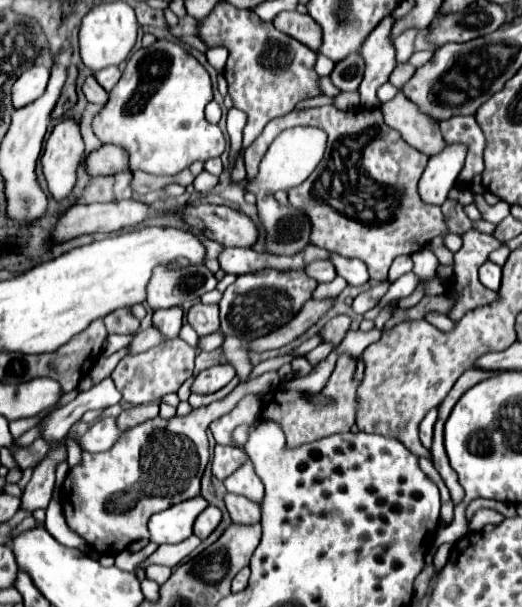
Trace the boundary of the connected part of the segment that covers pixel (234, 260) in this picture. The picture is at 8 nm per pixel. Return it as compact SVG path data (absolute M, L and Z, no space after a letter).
M309 245L309 249L305 253L299 253L297 257L265 257L263 253L245 247L223 247L223 251L219 253L219 263L225 273L243 275L243 273L255 273L257 269L265 267L303 269L307 261L313 261L315 257L317 257L315 245Z

